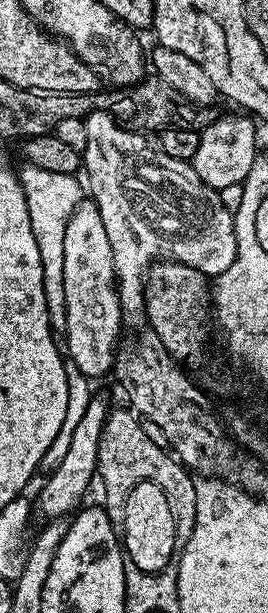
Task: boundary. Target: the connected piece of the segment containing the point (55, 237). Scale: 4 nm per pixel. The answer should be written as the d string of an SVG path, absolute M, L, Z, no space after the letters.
M28 164L19 170L21 187L27 200L27 212L31 216L31 232L35 232L35 244L39 244L39 260L43 260L43 292L47 296L49 325L54 331L65 328L65 289L63 288L63 242L67 232L67 220L73 209L83 201L83 186L74 175L63 172L47 172Z

